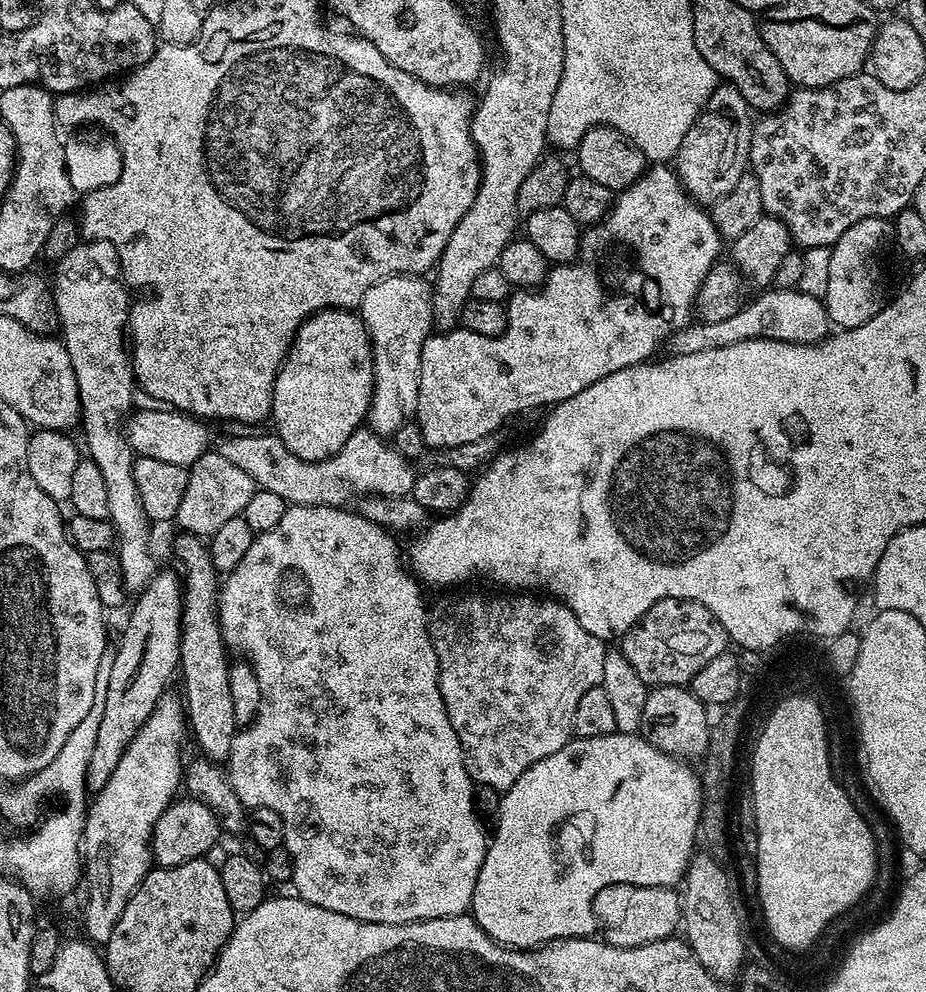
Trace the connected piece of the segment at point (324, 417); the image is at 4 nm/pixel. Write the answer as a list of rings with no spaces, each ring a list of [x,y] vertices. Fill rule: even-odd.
[[[324,308],[320,312],[315,312],[309,320],[305,320],[300,325],[300,329],[297,330],[296,336],[288,346],[288,354],[284,357],[284,365],[278,370],[276,375],[274,390],[272,391],[272,415],[270,417],[271,423],[276,423],[276,428],[274,428],[275,435],[280,436],[286,446],[286,450],[290,450],[290,454],[294,454],[298,458],[309,460],[315,464],[319,460],[330,458],[334,454],[338,454],[338,450],[342,450],[342,446],[346,446],[346,438],[350,438],[350,434],[354,434],[365,423],[368,407],[372,401],[373,386],[372,339],[368,336],[368,328],[365,326],[364,321],[360,319],[355,311],[346,308]]]

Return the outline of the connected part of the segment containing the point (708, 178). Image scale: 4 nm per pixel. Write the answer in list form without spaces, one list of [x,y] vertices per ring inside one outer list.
[[[717,85],[694,126],[682,138],[682,145],[674,157],[674,171],[680,177],[682,187],[697,204],[711,206],[726,198],[726,194],[734,190],[738,178],[749,171],[748,154],[754,127],[754,118],[750,115],[752,109],[736,87]]]

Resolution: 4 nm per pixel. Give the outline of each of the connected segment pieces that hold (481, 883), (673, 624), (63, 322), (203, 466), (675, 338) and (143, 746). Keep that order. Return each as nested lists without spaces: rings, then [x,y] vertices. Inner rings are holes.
[[[611,732],[609,736],[581,736],[568,741],[562,750],[550,754],[550,758],[542,758],[542,762],[534,762],[530,770],[526,770],[510,786],[500,798],[500,811],[495,817],[496,837],[493,835],[488,842],[488,853],[482,862],[482,870],[478,874],[478,882],[474,886],[474,898],[470,915],[478,922],[478,926],[496,943],[506,948],[531,950],[553,940],[578,940],[588,938],[597,931],[596,916],[592,913],[592,899],[603,888],[617,886],[658,886],[671,888],[683,881],[688,870],[688,862],[694,855],[698,843],[700,826],[701,787],[697,769],[691,768],[691,763],[675,756],[667,756],[658,750],[643,735],[634,732]]]
[[[678,598],[654,602],[641,620],[629,632],[623,633],[622,640],[625,658],[630,666],[634,666],[638,678],[649,686],[687,685],[694,674],[710,662],[710,658],[718,658],[718,654],[726,648],[724,628],[716,621],[714,614],[698,602]]]
[[[80,242],[76,248],[56,261],[54,264],[56,277],[51,277],[50,291],[60,319],[58,332],[70,354],[70,366],[74,366],[74,374],[78,382],[80,420],[82,425],[84,424],[84,440],[88,443],[87,455],[96,463],[98,470],[102,470],[102,478],[106,481],[106,494],[110,497],[108,519],[112,522],[115,539],[118,541],[118,555],[122,566],[124,586],[129,593],[136,594],[140,589],[148,587],[148,583],[158,571],[158,565],[156,565],[155,558],[152,557],[152,548],[148,545],[150,521],[146,510],[142,510],[142,502],[138,498],[138,486],[134,486],[134,470],[132,469],[134,453],[132,447],[128,445],[126,435],[126,421],[134,408],[132,395],[138,392],[138,385],[132,371],[130,352],[126,347],[126,329],[130,324],[129,289],[119,279],[116,281],[100,265],[100,260],[96,257],[100,248],[101,245],[96,242]]]
[[[209,450],[189,467],[186,493],[176,511],[175,523],[189,535],[210,538],[227,519],[243,513],[255,491],[255,484],[248,474],[223,458],[219,451]]]
[[[776,288],[775,290],[764,290],[761,291],[759,295],[760,297],[758,297],[757,300],[749,299],[747,303],[740,307],[738,314],[730,314],[730,318],[722,318],[722,322],[710,322],[709,324],[705,324],[703,322],[689,322],[686,327],[680,328],[674,335],[668,337],[666,348],[669,349],[667,351],[673,356],[681,356],[682,354],[698,354],[702,350],[718,350],[722,346],[734,346],[736,342],[746,342],[747,340],[781,340],[782,342],[790,342],[791,344],[817,344],[817,342],[825,339],[825,337],[829,335],[828,328],[830,329],[830,321],[828,319],[828,311],[824,309],[824,302],[821,297],[802,294],[797,289],[780,288]]]
[[[164,695],[154,706],[142,730],[126,746],[106,786],[91,797],[86,808],[82,864],[90,886],[90,902],[82,919],[89,936],[85,937],[96,946],[107,945],[133,890],[153,867],[152,831],[182,788],[186,768],[180,765],[180,751],[184,748],[184,732],[186,736],[186,708],[179,695],[172,695]]]

